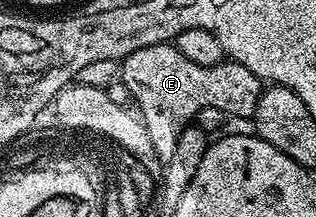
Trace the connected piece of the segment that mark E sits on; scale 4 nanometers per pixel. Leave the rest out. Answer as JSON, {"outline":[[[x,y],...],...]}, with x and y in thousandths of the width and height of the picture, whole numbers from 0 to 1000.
{"outline":[[[547,194],[468,207],[468,226],[430,226],[430,244],[383,276],[380,309],[386,309],[380,369],[411,415],[415,461],[427,479],[437,470],[434,525],[472,581],[481,687],[503,756],[513,760],[544,728],[570,613],[582,613],[582,594],[617,562],[623,525],[639,502],[668,488],[703,502],[718,539],[741,544],[744,530],[753,548],[788,553],[835,415],[832,369],[816,364],[810,336],[797,336],[797,318],[737,281],[706,281],[668,309],[620,300],[620,281],[595,281],[595,263],[582,263],[582,244],[570,244],[570,226],[551,212]]]}

